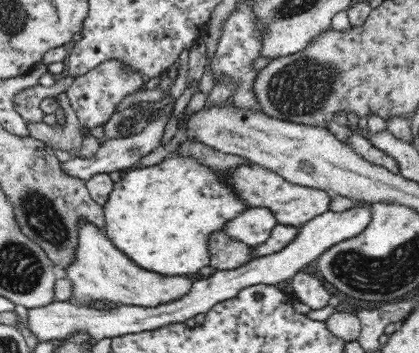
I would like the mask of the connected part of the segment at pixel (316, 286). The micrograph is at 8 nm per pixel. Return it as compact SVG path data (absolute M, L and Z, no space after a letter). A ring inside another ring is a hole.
M299 271L290 286L297 295L296 299L308 304L311 309L319 310L329 306L331 294L315 276Z

